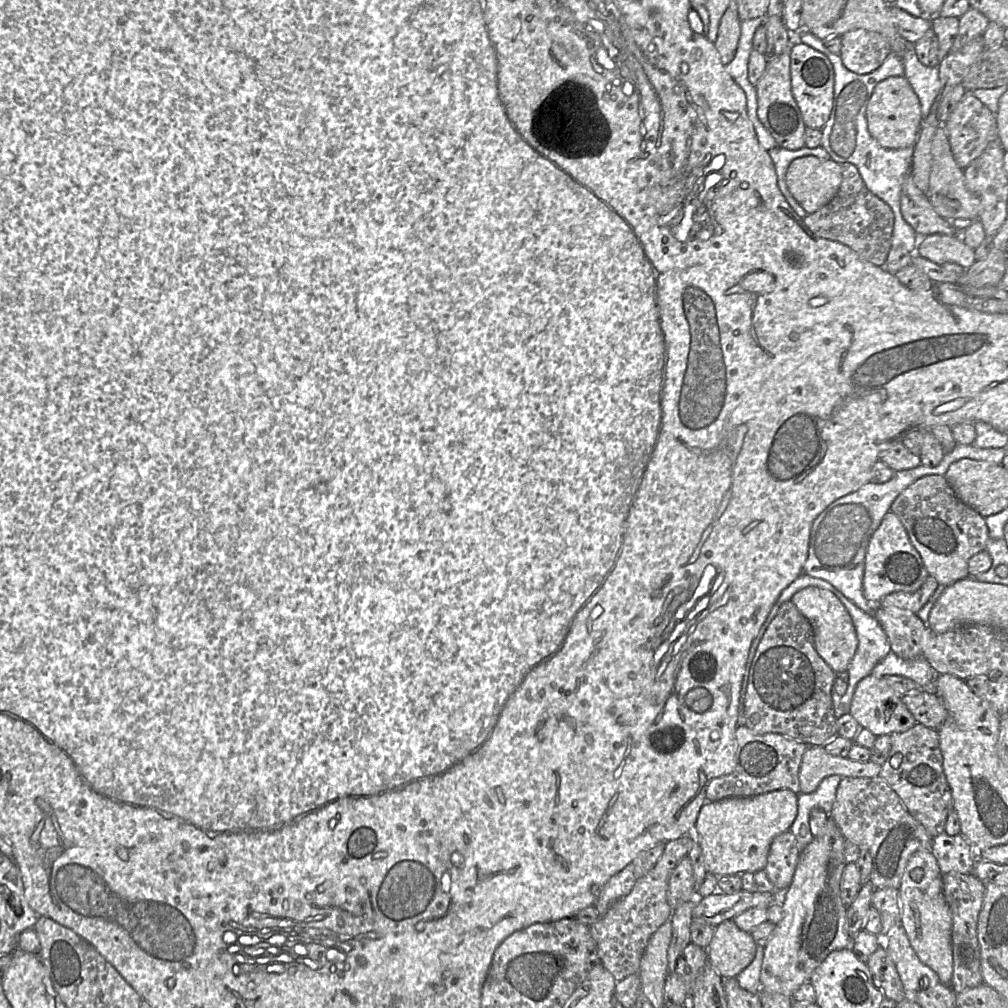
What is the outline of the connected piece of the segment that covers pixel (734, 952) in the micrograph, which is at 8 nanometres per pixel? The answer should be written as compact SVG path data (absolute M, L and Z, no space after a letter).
M725 920L715 927L707 948L707 961L722 976L736 977L754 959L756 947L752 936L733 921Z

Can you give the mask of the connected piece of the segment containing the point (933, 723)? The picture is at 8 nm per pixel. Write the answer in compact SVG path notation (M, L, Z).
M925 690L902 696L903 703L916 719L917 723L938 730L948 717L948 711L942 699Z

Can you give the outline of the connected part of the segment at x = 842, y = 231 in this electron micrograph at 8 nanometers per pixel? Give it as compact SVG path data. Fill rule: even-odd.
M846 162L840 165L842 182L834 198L816 212L807 214L802 219L815 235L845 244L862 259L878 267L884 267L891 249L894 214L883 200L867 189L853 164Z

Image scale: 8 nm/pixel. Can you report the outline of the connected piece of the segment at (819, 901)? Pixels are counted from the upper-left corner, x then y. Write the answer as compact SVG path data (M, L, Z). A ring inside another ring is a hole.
M829 817L823 834L815 837L800 853L782 904L783 917L764 947L761 989L792 996L802 984L809 982L815 969L830 953L849 948L852 938L846 930L846 906L840 897L846 865L845 845L839 827Z

